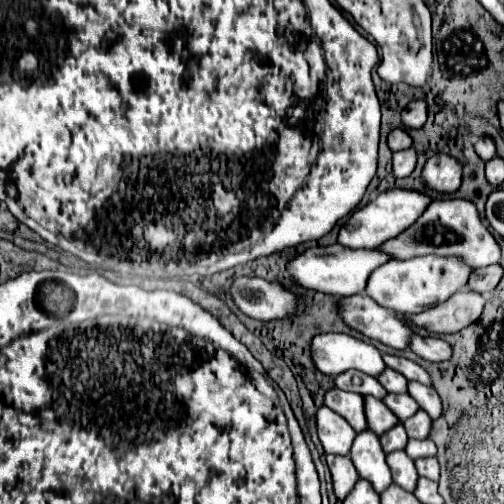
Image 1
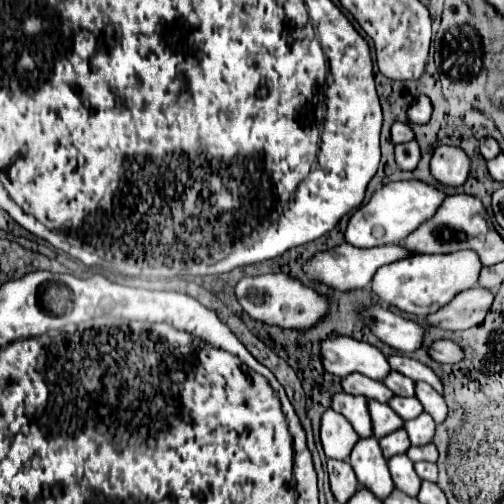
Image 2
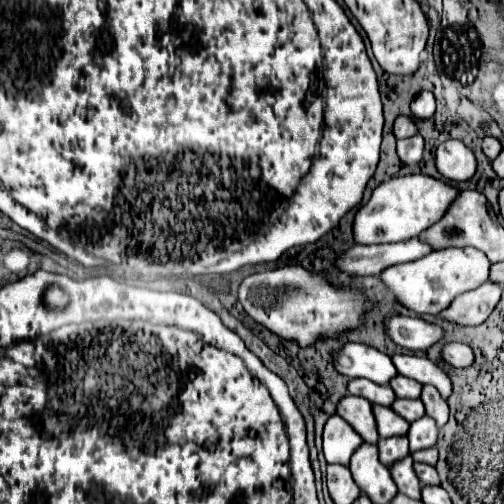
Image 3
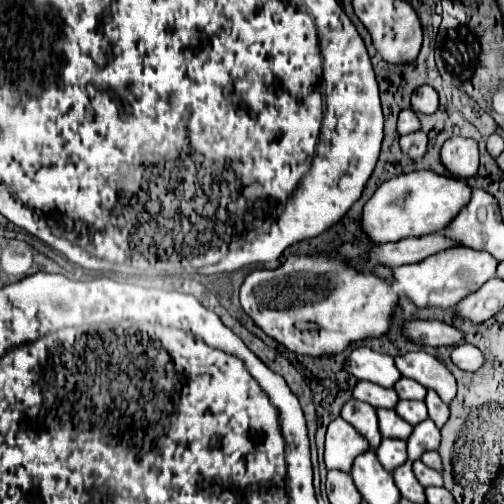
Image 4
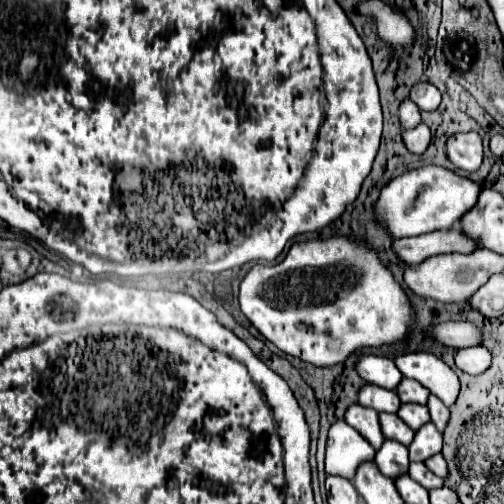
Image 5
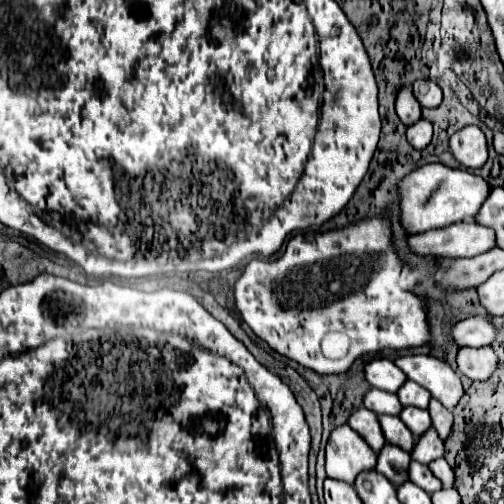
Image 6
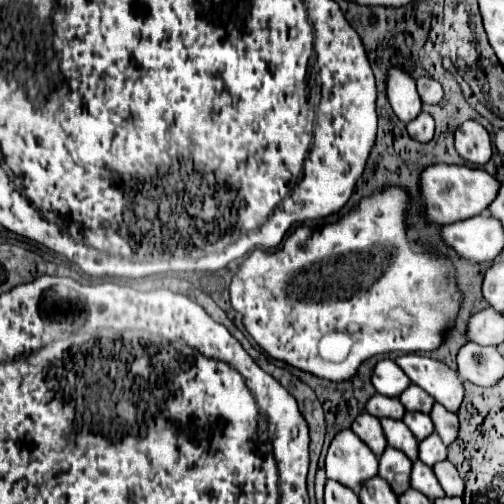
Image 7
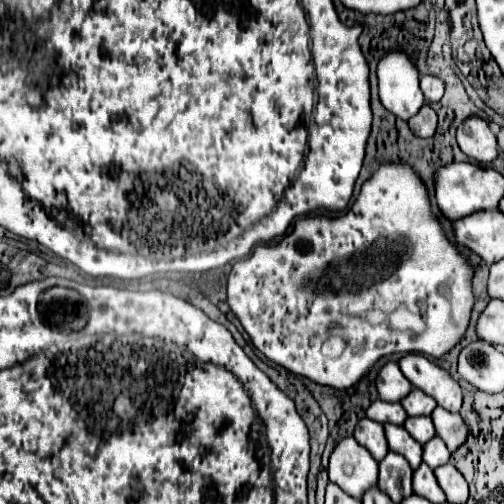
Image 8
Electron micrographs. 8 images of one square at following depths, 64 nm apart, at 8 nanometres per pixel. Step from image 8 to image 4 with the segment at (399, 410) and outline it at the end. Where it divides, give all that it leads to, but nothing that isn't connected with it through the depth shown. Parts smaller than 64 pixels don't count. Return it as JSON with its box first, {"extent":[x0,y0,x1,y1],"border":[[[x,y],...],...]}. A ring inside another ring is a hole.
{"extent":[352,380,398,408],"border":[[[364,380],[356,382],[352,396],[356,400],[368,402],[374,408],[394,408],[398,402],[398,394],[394,392],[394,388],[382,388],[374,382],[364,382]]]}

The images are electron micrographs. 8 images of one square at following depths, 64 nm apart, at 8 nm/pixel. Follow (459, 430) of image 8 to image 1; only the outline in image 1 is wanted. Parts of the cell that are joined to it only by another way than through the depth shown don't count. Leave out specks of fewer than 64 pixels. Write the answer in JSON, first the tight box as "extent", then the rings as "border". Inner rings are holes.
{"extent":[408,382,442,420],"border":[[[408,382],[408,394],[418,402],[418,406],[422,410],[428,412],[428,416],[432,420],[442,414],[440,396],[436,394],[436,390],[432,386],[426,386],[426,384],[420,384],[420,382]]]}

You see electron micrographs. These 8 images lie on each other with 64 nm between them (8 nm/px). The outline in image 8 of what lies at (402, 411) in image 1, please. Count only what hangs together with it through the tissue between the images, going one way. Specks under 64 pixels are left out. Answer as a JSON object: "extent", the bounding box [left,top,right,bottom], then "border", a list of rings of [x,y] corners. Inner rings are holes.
{"extent":[404,416,436,444],"border":[[[410,416],[404,422],[404,428],[412,434],[412,438],[416,438],[420,444],[426,444],[436,432],[434,432],[434,424],[430,416]]]}

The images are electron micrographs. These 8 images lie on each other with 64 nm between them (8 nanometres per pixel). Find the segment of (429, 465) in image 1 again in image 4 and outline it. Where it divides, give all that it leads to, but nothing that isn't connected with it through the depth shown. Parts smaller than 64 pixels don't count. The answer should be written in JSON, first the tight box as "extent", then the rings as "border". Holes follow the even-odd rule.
{"extent":[414,460,442,488],"border":[[[420,460],[414,462],[414,474],[418,478],[418,482],[426,488],[426,486],[442,486],[442,476],[440,472],[428,468],[426,464],[422,464]]]}

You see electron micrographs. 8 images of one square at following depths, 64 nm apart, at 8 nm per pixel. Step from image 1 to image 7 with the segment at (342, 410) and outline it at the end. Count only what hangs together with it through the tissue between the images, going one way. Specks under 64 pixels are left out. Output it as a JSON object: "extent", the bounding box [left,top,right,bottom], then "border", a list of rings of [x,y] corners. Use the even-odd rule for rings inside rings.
{"extent":[352,412,386,456],"border":[[[362,412],[360,416],[356,416],[356,420],[352,422],[352,432],[376,454],[380,456],[380,452],[384,452],[386,448],[386,438],[380,426],[380,420],[368,412]]]}

